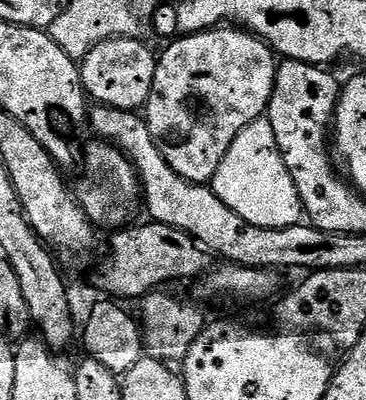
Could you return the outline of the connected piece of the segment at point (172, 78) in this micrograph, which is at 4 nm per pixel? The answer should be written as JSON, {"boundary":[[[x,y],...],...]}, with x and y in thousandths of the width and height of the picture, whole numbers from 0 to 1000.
{"boundary":[[[596,70],[590,75],[557,75],[552,85],[508,85],[464,103],[454,115],[462,118],[445,130],[437,128],[429,150],[423,210],[413,220],[413,240],[402,250],[402,260],[391,270],[393,300],[407,315],[407,328],[434,370],[434,380],[451,393],[456,410],[467,410],[467,420],[478,420],[478,430],[489,430],[489,440],[500,440],[514,455],[571,460],[579,458],[587,430],[598,430],[598,410],[609,410],[609,390],[620,390],[642,340],[653,340],[653,330],[664,330],[664,320],[675,320],[675,310],[686,310],[732,278],[735,253],[746,238],[746,213],[757,208],[762,155],[751,143],[751,128],[719,98],[656,70]]]}

